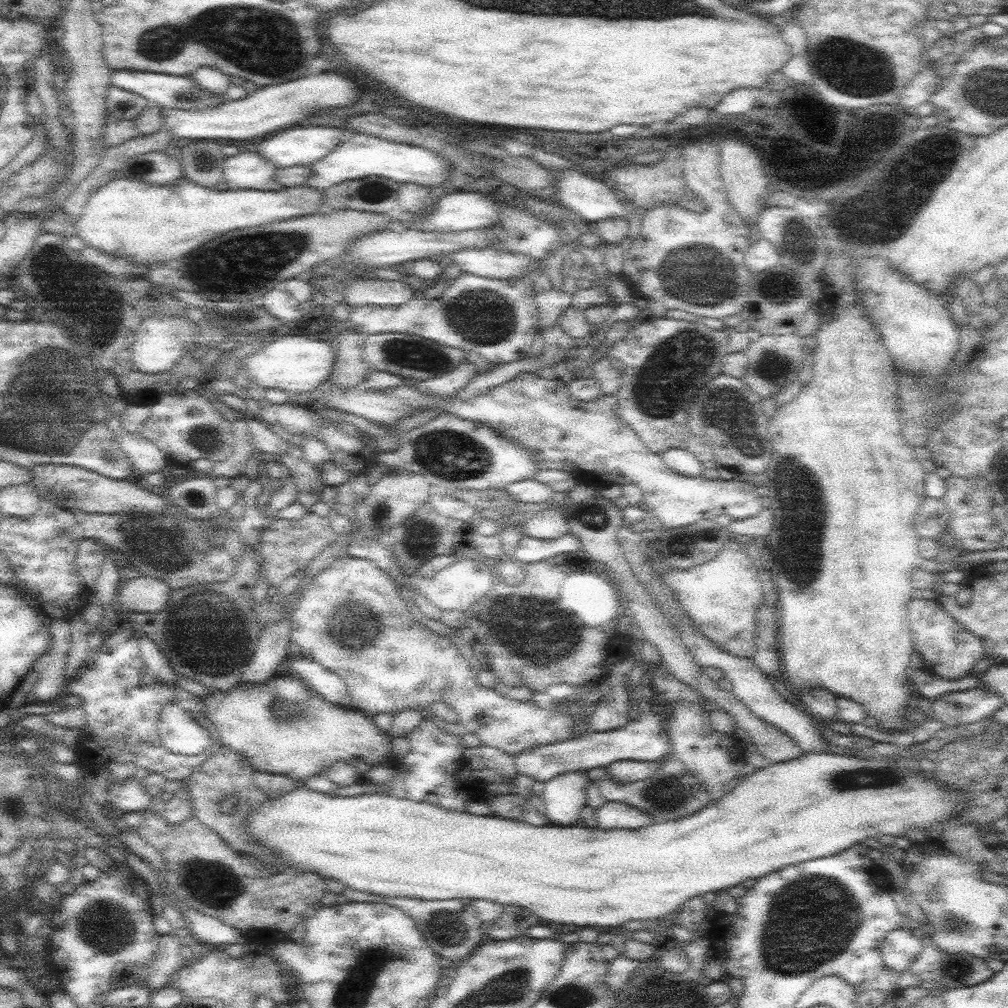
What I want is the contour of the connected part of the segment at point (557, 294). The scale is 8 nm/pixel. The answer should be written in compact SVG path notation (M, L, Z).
M550 289L536 292L537 315L540 323L540 330L546 327L554 327L560 322L560 315L572 305L573 294L564 289Z

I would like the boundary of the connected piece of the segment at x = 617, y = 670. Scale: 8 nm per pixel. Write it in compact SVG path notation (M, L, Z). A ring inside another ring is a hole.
M626 656L622 664L611 668L614 672L614 688L609 689L605 697L590 704L592 709L590 709L588 721L593 732L613 731L631 720L628 716L628 709L633 701L626 688L626 676L630 674L632 668L634 668L632 656Z

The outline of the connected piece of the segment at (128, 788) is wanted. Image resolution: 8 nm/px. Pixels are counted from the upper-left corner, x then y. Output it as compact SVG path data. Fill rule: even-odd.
M134 777L120 783L112 783L107 791L107 805L120 808L122 812L142 812L150 808L153 797L142 786L142 782Z

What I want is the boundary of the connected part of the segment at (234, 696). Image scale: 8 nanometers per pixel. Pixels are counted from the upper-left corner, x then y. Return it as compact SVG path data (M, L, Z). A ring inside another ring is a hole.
M280 671L263 683L241 680L226 692L211 689L207 698L201 698L208 720L220 732L222 744L243 754L262 772L286 774L298 780L326 772L336 762L355 763L362 759L360 766L371 767L393 756L394 736L382 732L373 718L322 700L297 673L290 671Z

